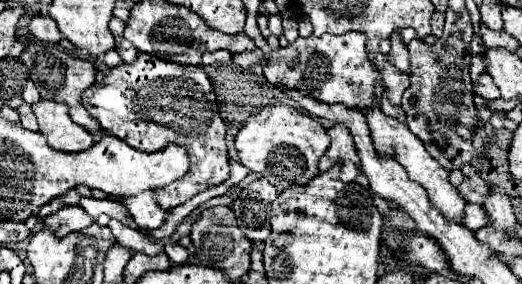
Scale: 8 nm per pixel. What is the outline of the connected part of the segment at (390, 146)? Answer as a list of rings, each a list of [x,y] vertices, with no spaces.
[[[375,105],[371,111],[367,111],[365,117],[367,117],[369,129],[371,129],[371,137],[373,137],[373,143],[375,143],[377,151],[379,151],[381,155],[385,153],[385,155],[397,159],[397,161],[405,167],[405,171],[409,173],[409,179],[411,179],[411,181],[417,181],[419,185],[425,185],[425,191],[429,193],[431,203],[433,203],[447,219],[461,223],[463,207],[465,207],[467,201],[459,195],[457,187],[453,187],[453,185],[449,183],[449,177],[447,177],[449,171],[443,169],[443,167],[427,153],[425,145],[421,145],[421,141],[409,131],[409,127],[407,127],[405,123],[401,123],[401,121],[397,121],[397,119],[393,119],[393,117],[387,117],[377,105]]]

